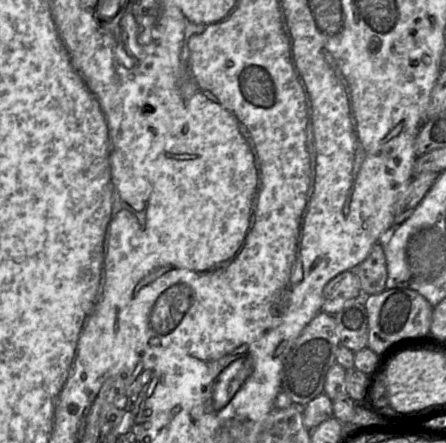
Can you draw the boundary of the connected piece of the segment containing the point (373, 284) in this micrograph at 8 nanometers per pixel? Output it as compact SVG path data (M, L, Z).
M376 243L368 256L358 264L354 270L347 270L347 271L354 271L357 275L360 288L362 292L362 296L370 296L374 294L379 294L386 290L386 280L387 280L387 267L386 267L386 257L384 253L384 248L382 243Z

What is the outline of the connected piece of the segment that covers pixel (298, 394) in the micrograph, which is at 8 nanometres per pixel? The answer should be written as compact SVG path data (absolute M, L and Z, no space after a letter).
M320 311L294 341L285 359L281 390L290 397L294 405L305 407L324 393L326 375L331 366L336 363L338 347L339 338L334 315Z

